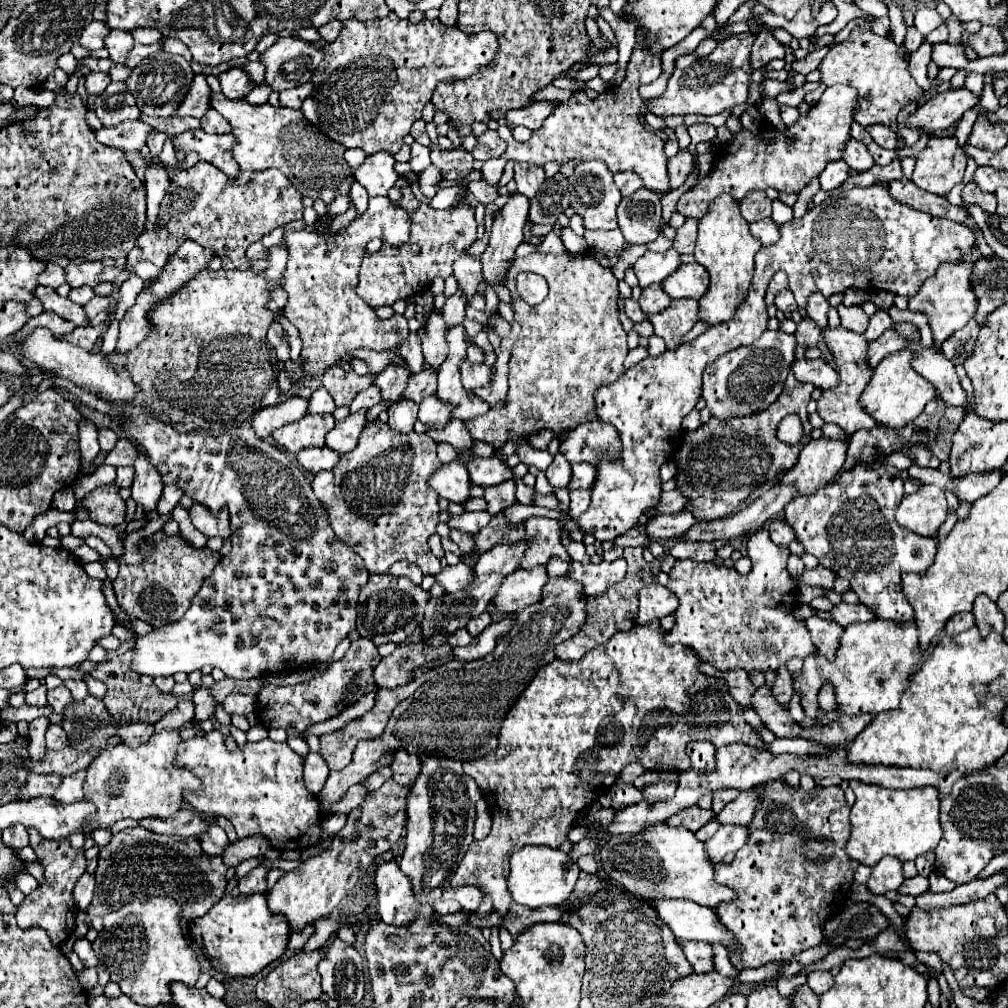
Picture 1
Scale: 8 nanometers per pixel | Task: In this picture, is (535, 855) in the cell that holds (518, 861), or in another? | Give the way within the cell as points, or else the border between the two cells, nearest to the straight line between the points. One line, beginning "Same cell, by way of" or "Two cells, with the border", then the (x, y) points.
Same cell, by way of (526, 858)

